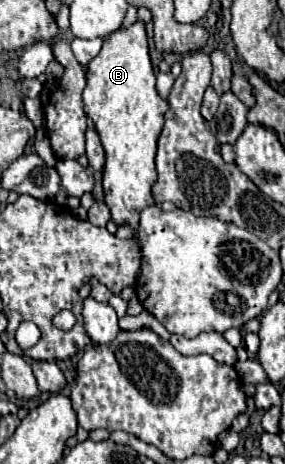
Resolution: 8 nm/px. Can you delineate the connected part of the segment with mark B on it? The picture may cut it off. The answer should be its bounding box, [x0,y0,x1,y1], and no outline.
[85,21,169,229]

